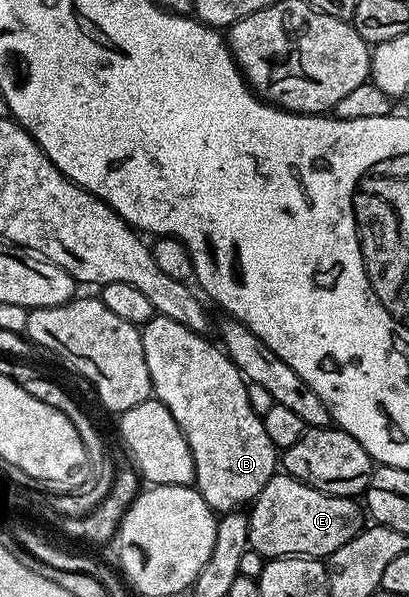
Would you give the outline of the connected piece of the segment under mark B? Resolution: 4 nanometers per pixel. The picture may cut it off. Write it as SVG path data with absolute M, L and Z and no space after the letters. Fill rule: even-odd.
M154 316L146 326L140 327L140 332L143 340L143 356L147 356L147 372L151 372L152 397L156 398L158 402L162 402L167 408L167 412L171 412L171 416L175 416L175 424L179 424L187 444L191 448L191 456L195 464L195 488L203 496L205 503L215 512L237 512L248 507L253 499L259 496L259 492L267 484L267 480L271 480L273 475L278 473L279 451L267 437L267 432L261 423L262 415L257 414L255 408L251 408L251 400L247 400L247 383L237 370L237 365L229 359L228 354L216 341L208 342L208 337L191 332L187 328L183 328L183 324L175 324L175 320L170 318Z

